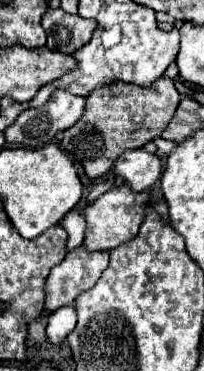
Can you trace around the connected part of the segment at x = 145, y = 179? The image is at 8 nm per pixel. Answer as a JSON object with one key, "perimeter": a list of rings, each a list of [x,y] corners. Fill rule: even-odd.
{"perimeter":[[[138,149],[124,151],[122,157],[116,159],[112,171],[114,175],[120,175],[132,191],[144,191],[150,189],[162,177],[164,165],[156,155]]]}

